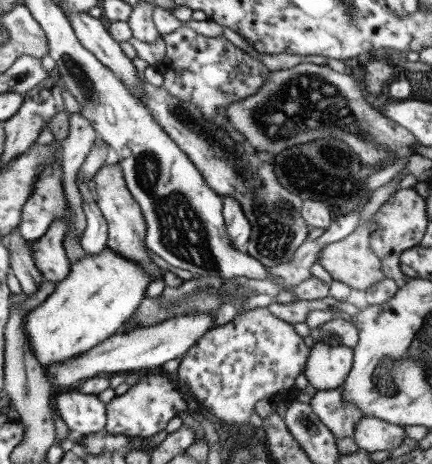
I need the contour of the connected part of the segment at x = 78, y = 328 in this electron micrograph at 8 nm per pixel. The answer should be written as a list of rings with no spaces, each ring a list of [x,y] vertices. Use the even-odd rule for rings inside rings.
[[[108,245],[103,253],[86,254],[81,261],[72,264],[68,276],[57,283],[55,291],[39,307],[25,315],[23,329],[38,363],[43,368],[60,365],[62,361],[74,359],[74,357],[90,351],[98,343],[113,337],[140,307],[145,298],[146,289],[152,281],[154,279],[148,272],[144,272],[137,264],[119,257],[118,253],[108,248]]]

